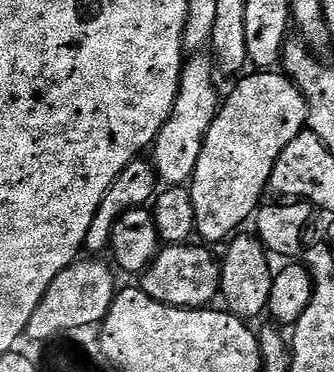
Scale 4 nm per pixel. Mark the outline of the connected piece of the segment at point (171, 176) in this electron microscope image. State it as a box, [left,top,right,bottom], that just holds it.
[150,56,218,186]

